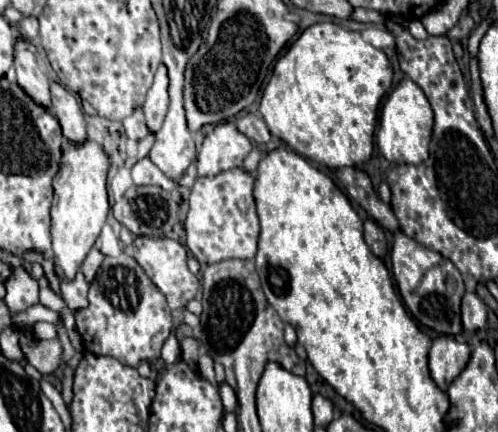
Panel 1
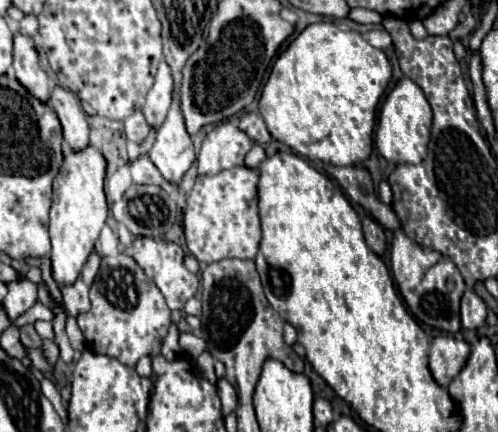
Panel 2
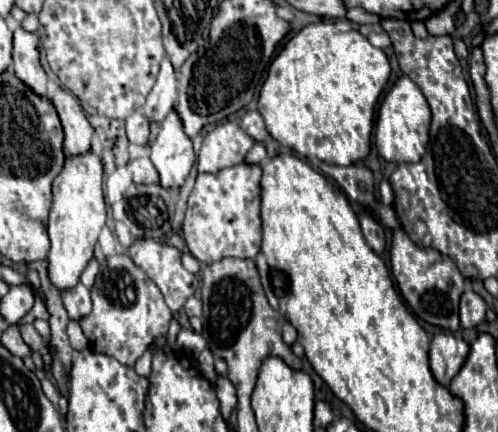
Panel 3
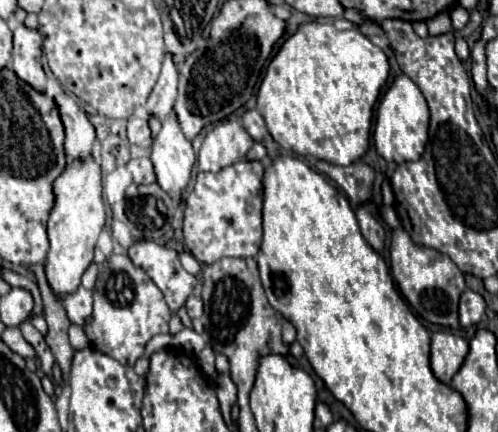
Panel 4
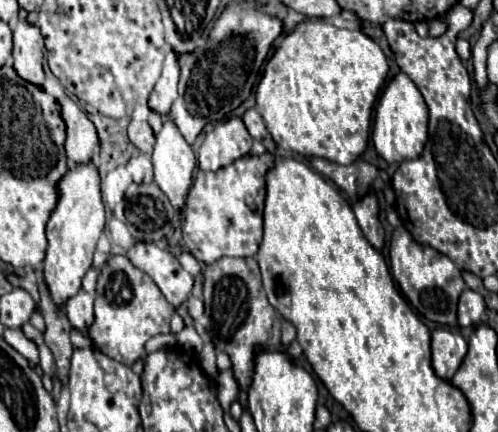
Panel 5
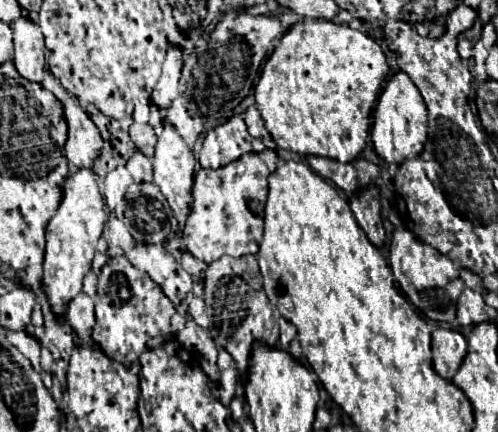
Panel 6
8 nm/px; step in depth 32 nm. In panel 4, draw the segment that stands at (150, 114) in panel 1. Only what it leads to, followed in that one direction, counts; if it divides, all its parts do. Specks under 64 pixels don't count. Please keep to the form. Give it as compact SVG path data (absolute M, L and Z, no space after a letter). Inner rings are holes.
M166 56L164 64L162 64L162 74L152 90L152 94L148 96L146 102L146 110L154 116L158 116L160 120L166 118L172 112L172 102L176 100L176 84L178 84L178 70L174 60L170 60L172 56Z

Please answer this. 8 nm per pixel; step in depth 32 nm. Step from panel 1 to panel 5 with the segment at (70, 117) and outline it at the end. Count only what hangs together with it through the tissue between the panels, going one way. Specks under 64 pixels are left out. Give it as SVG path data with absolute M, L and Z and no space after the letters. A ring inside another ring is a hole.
M68 96L58 98L58 104L62 108L62 118L66 122L66 158L70 164L88 164L94 156L96 146L100 146L98 132L94 124L88 120L82 106L78 106Z

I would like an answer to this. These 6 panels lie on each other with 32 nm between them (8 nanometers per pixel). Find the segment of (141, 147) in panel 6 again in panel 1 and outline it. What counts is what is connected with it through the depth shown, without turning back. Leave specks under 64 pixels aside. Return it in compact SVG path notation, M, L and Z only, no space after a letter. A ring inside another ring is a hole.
M140 108L134 110L134 114L130 114L124 122L124 128L126 128L126 136L130 140L142 140L146 134L148 134L148 126L146 126L146 120L144 120L144 114Z

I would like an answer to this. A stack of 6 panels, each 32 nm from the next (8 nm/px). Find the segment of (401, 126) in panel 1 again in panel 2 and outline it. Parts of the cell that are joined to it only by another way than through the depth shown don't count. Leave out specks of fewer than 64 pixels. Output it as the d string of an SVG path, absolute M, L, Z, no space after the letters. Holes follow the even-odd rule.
M402 78L388 92L380 108L378 130L376 130L376 148L386 160L418 164L426 156L426 148L430 140L430 126L432 126L432 110L430 110L430 104L424 92L410 78Z

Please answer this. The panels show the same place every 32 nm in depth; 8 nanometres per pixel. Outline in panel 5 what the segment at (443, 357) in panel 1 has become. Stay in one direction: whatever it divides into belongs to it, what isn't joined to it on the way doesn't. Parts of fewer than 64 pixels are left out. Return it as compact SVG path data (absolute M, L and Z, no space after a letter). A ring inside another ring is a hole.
M439 327L431 334L432 368L440 380L450 382L468 352L468 342L460 332Z

